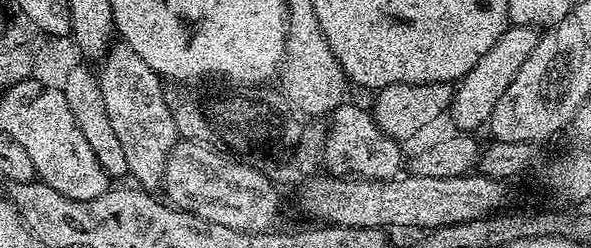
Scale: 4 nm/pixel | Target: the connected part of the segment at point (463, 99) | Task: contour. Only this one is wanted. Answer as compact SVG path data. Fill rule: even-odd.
M513 24L506 27L505 31L495 43L493 48L475 62L475 66L456 85L453 93L453 102L449 105L448 119L453 119L453 124L458 133L477 134L480 128L484 129L489 123L491 114L495 110L499 98L507 91L507 86L519 74L519 66L527 62L531 50L535 50L539 39L539 32L536 27L527 24Z

